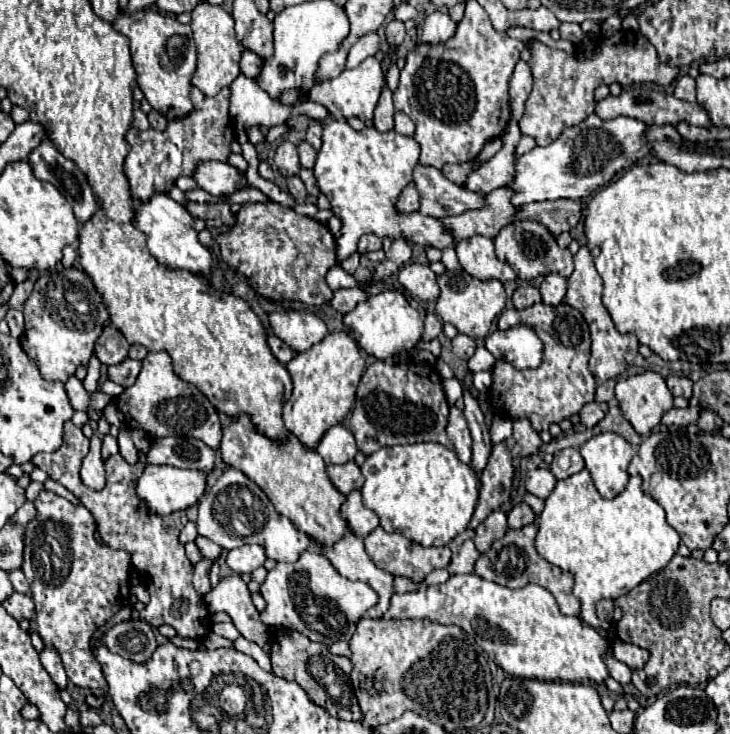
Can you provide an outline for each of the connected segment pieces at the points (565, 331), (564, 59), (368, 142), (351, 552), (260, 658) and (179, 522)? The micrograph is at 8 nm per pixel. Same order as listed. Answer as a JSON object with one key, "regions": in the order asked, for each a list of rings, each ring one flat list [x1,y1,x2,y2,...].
{"regions":[[[537,302,523,310,503,310,497,328,513,328,517,324,529,324,529,328,541,336,541,342,545,344,545,360,541,360,541,368,531,368,529,372,517,372,517,368,513,368,513,364,505,364,505,360,495,364,491,370,491,402,507,418,527,418,531,426,541,432,553,422,559,424,561,420,579,414,583,404,593,402,597,384,587,368,591,336,581,312,565,302,559,306,545,306,543,302]],[[619,30,609,40,603,40,601,54,591,60,577,60,575,56,549,48,541,42,531,42,529,50,533,54,529,60,533,74,533,92,527,100,527,108,519,126,523,134,537,140,537,146,549,146,565,128,571,128,593,114,593,92,599,84,619,82,621,86,629,86,637,82,655,82,669,86,679,74,675,66,661,64,657,50,645,36,629,30]],[[341,118,339,120,329,120,329,122,323,124,323,146,321,146,319,154,317,154,313,174,317,178,317,184,319,184,321,192,331,202,333,214,343,224,341,236,337,238,337,260,339,262,343,262,353,252,357,252,357,242,359,242,359,238,363,234,375,234,375,236,389,238,389,240,405,238,405,240,409,240,413,244,433,246,433,248,439,248,439,250,457,246,451,232,443,232,445,226,443,226,441,220,423,216,419,211,410,214,399,214,397,212,395,202,397,202,401,190,411,182,411,172,413,172,417,162,419,162,419,144,411,136,397,134,395,130,389,130,389,132,381,134,375,128,365,128,361,132,357,132,347,124,347,120,341,120]],[[345,532,345,536,341,536,341,540,337,540,331,546,325,544,317,544,317,548,321,550,321,554,333,564,333,568,337,568,337,572,345,578,357,578,365,584,369,584,377,594,379,594,379,602,369,610,371,618,381,618,387,610,389,610,389,600,393,594,393,576,387,574,385,570,377,568,365,548,363,548,363,538]],[[241,636,241,638,237,638,233,644,235,644,235,648,237,648,239,652,243,652,245,656,251,656,251,658,253,658,253,660,263,668,263,670,267,670,267,672,271,670,269,656,261,650,261,646,259,646,259,644,253,644,251,640,245,640,243,636]],[[67,422,63,444,57,450,57,454,41,452,33,458,33,462,41,470,45,470,49,478,63,484,69,492,73,492,89,508,89,512,93,512,101,538,111,548,121,548,131,554,133,566,139,570,141,580,145,580,141,584,151,594,151,602,145,606,139,618,147,620,155,628,161,624,169,624,175,628,179,638,203,640,211,632,211,618,203,598,197,596,193,588,193,582,191,582,193,564,189,564,185,556,185,548,177,540,181,528,187,524,185,512,175,512,175,518,173,518,173,516,151,516,147,510,143,510,135,494,135,486,141,476,141,462,137,462,135,466,129,466,121,458,121,454,115,454,105,462,105,470,107,470,105,488,101,492,87,488,79,478,81,460,85,458,87,450,89,450,89,440,81,432,81,428,77,428,73,422]]]}

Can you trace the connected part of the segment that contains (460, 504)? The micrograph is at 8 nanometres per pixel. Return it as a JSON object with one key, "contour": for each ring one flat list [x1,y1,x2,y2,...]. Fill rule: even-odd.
{"contour":[[433,442,385,446,365,460,361,472,365,476,365,484,361,488,363,504,379,516,381,528,385,532,399,532,421,546,447,546,457,534,465,532,479,498,479,480,475,470,463,464,453,450]]}

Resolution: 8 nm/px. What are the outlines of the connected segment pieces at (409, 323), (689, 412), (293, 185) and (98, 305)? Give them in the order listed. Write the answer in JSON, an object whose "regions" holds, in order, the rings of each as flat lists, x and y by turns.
{"regions":[[[385,290,377,296,369,296,361,304,357,304,355,310,347,312,341,320,343,324,347,324,357,344,377,360,389,360,397,352,415,348,421,342,421,334,423,334,423,320,419,312,409,304,405,294,397,290]],[[687,406,687,408,673,408,669,410,665,416,663,416,663,424,671,426,689,426,689,424,695,424,695,420,699,418,699,412,701,408,699,406]],[[291,176,287,180,287,186,289,186,289,194,297,200,297,202,303,202,307,198,307,190,305,190,305,184,301,182,299,176]],[[79,268,45,272,35,282,31,298,25,302,25,340,23,350,39,364,43,378,65,382,79,364,87,364,91,348,109,320,109,312,89,276]]]}

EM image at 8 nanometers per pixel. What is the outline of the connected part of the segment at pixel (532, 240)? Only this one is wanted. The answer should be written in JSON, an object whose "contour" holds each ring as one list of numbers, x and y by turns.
{"contour":[[513,220,507,226,499,230,499,234,493,238,495,242,495,254,501,262,507,262,515,272,519,280,533,280,537,276,545,276,549,272,555,272,563,278,567,278,573,272,573,256,567,248,557,246,555,236,537,220]]}

